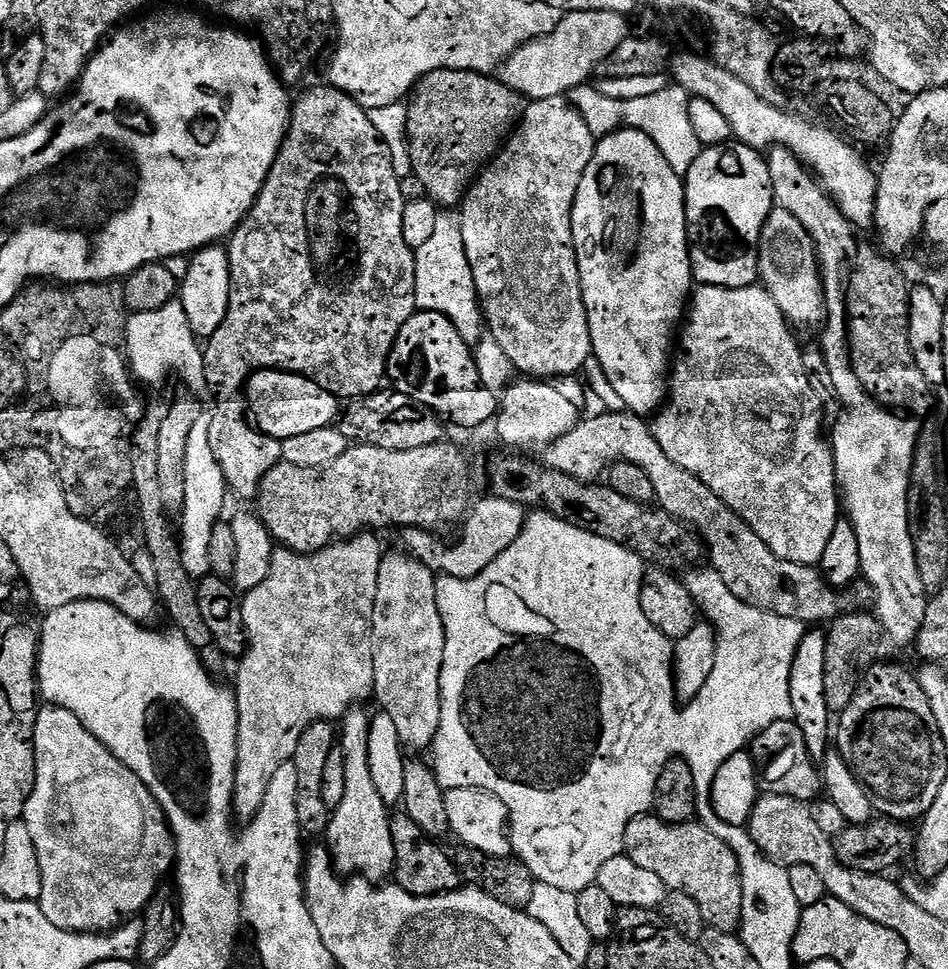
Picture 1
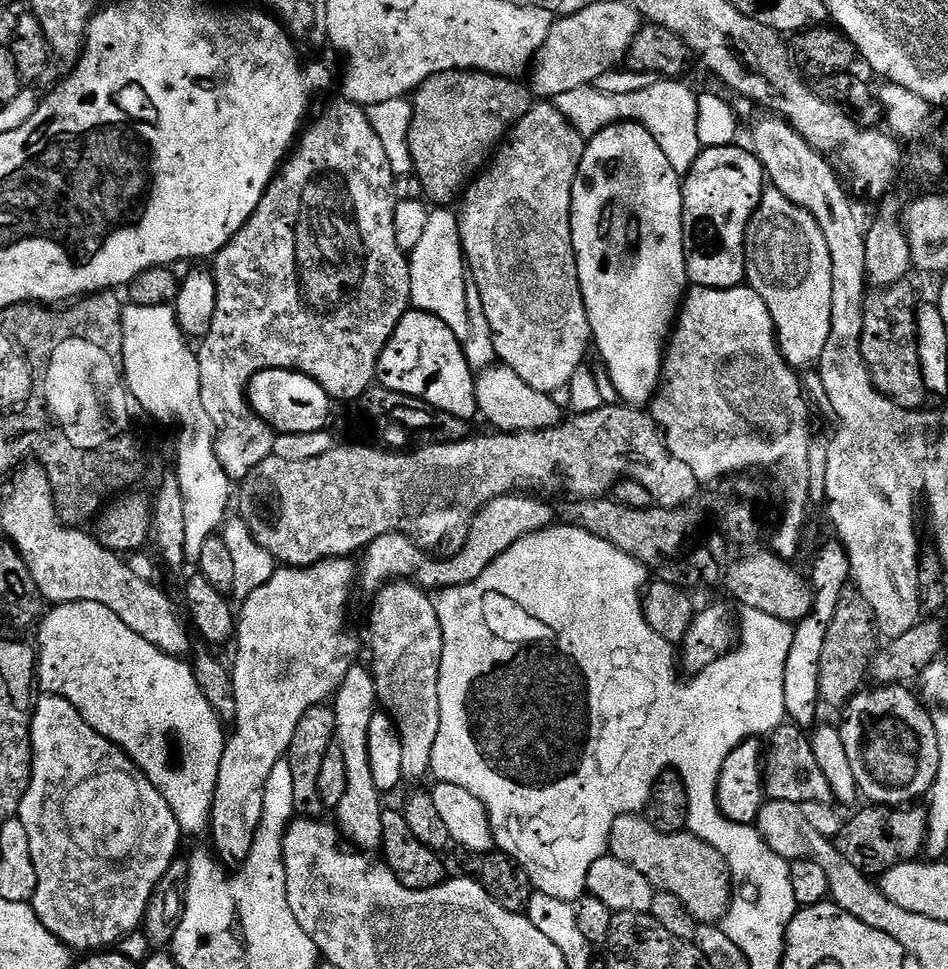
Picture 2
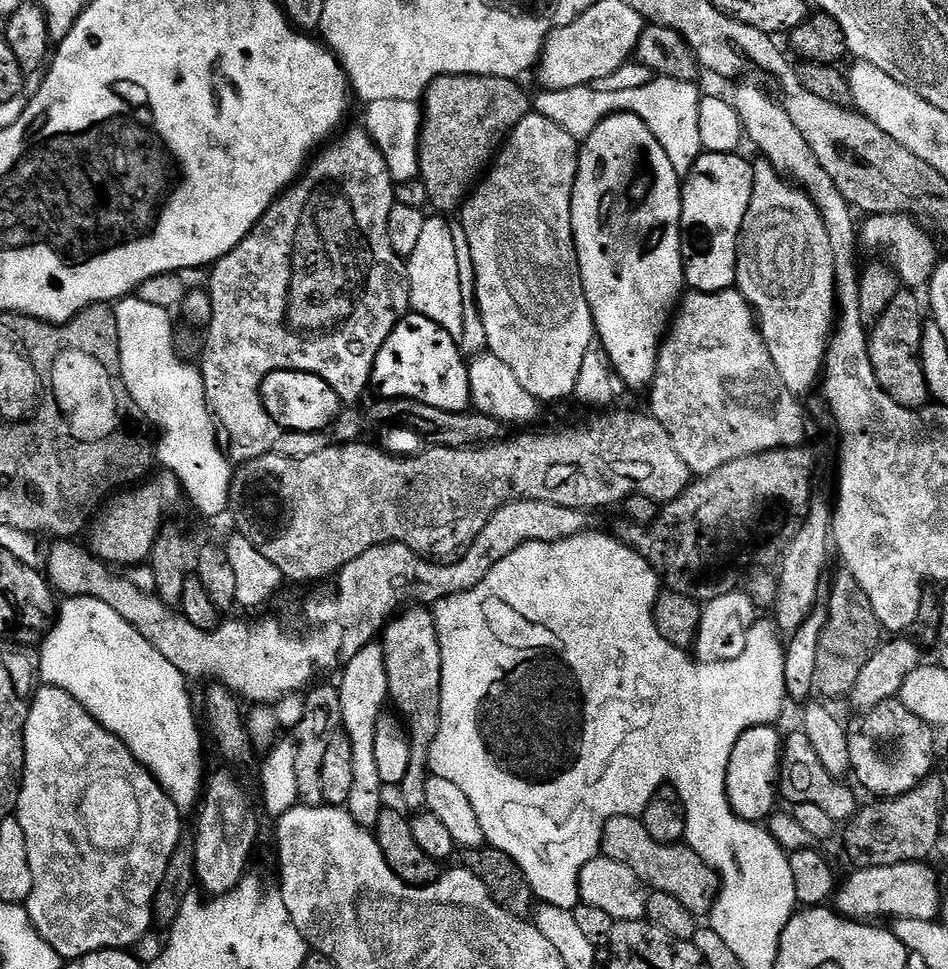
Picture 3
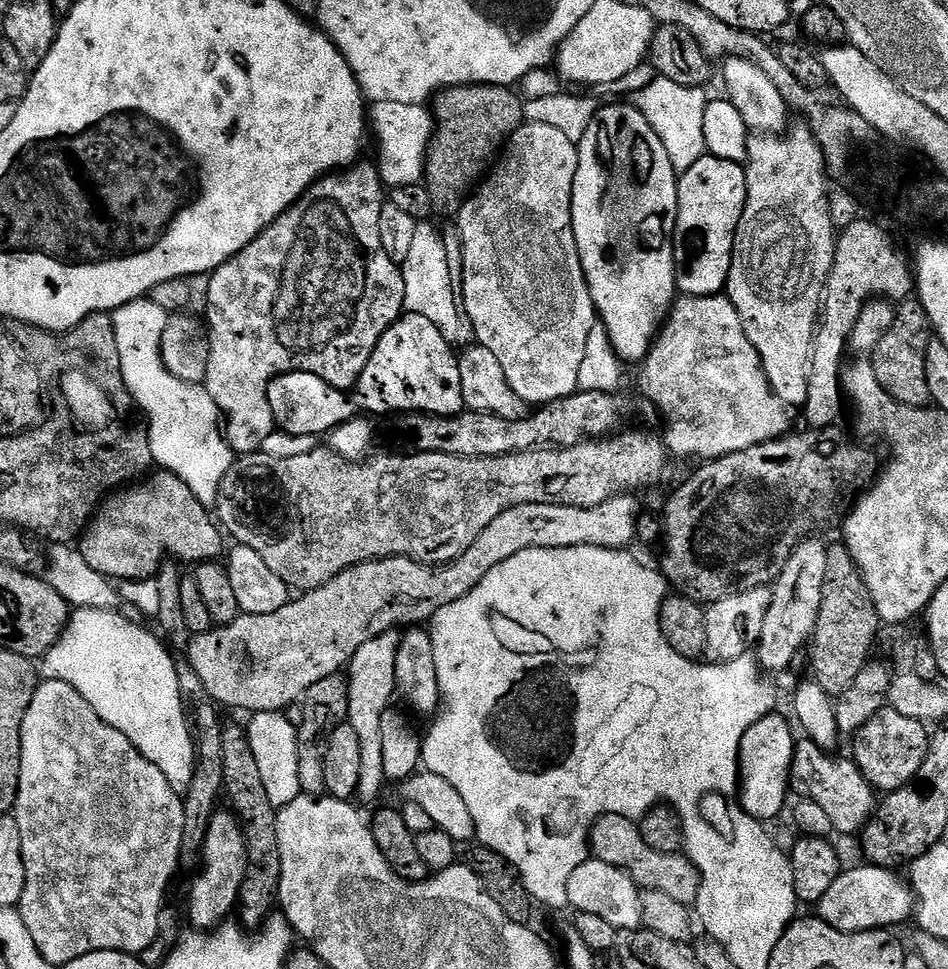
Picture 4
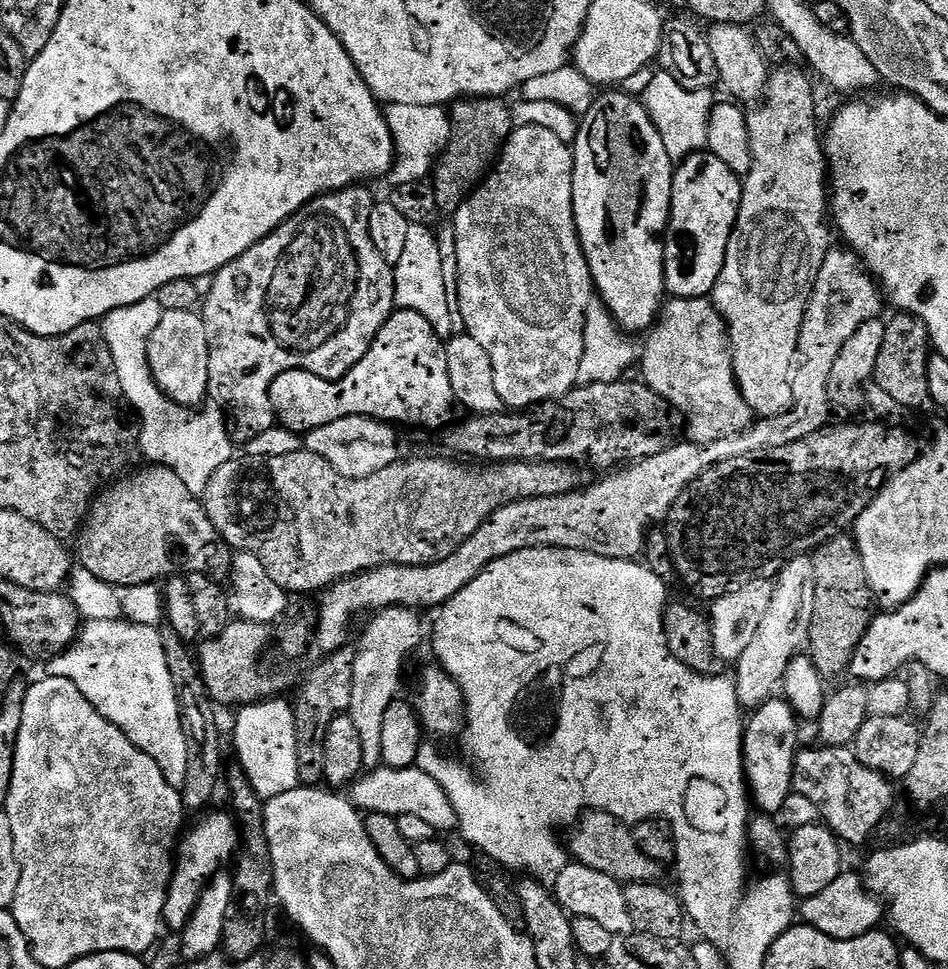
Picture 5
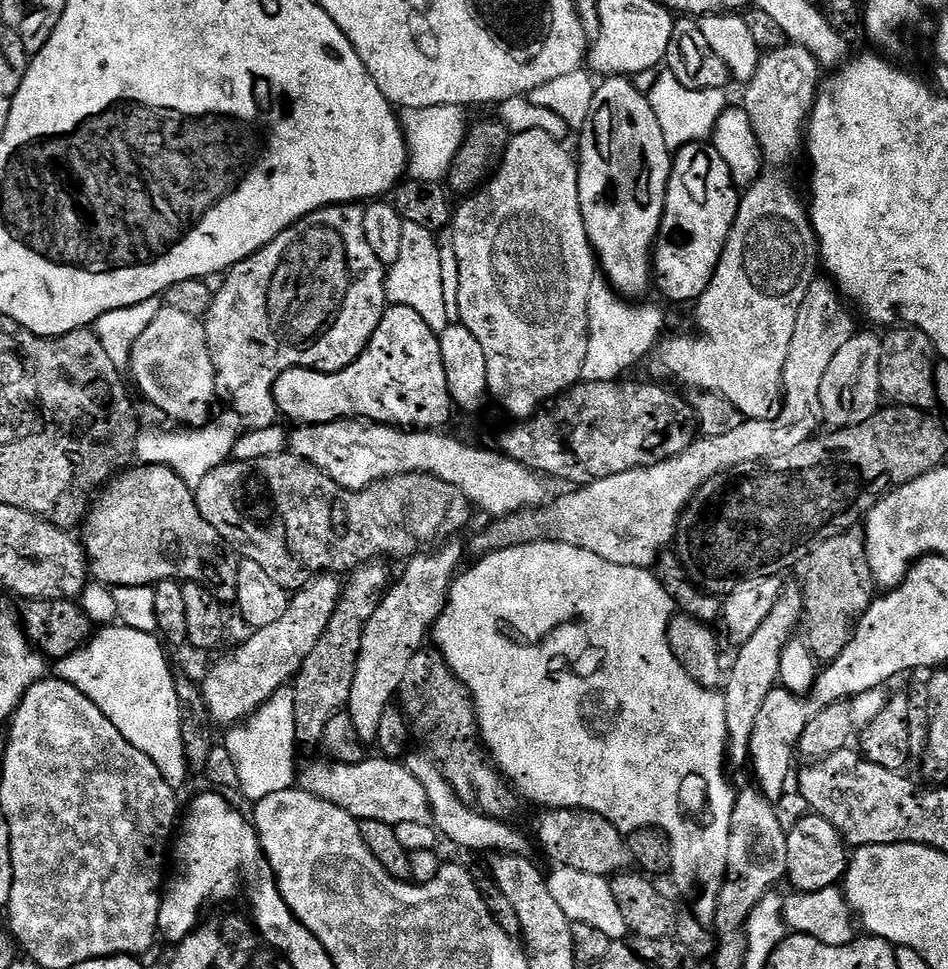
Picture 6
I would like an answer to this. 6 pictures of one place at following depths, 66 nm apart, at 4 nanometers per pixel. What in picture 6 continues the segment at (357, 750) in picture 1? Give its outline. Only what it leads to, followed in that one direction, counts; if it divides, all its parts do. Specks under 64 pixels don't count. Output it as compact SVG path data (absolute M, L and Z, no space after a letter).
M444 542L435 550L425 550L419 556L411 557L403 565L405 568L400 581L389 587L378 610L374 610L374 618L364 624L358 670L354 674L346 711L365 746L375 745L382 714L386 714L388 707L397 699L402 678L406 678L406 669L410 667L410 658L425 647L424 635L427 632L429 635L448 605L452 581L465 563L464 548L456 543Z

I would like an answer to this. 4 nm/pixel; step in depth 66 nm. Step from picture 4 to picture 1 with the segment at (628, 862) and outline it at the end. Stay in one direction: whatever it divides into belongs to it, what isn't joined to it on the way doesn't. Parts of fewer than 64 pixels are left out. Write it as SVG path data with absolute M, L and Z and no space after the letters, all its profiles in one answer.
M655 814L634 817L626 826L623 855L662 878L665 889L690 894L702 910L705 925L735 933L742 918L742 882L738 858L718 834L699 822L667 824Z

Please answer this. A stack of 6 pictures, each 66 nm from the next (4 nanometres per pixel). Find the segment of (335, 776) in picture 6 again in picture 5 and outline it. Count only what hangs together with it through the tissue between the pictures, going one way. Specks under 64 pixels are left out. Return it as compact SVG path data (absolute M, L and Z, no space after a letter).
M383 766L365 771L360 779L350 788L350 799L357 808L365 813L377 812L387 816L401 816L402 814L415 814L423 818L438 834L444 834L457 827L456 811L446 798L442 786L430 774L426 774L418 767L385 768Z

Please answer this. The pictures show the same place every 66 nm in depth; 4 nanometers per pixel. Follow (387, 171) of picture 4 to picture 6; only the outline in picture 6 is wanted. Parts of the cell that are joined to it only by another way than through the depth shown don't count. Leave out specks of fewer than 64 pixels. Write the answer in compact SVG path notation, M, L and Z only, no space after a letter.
M451 104L405 108L399 113L400 128L404 131L404 141L408 147L407 179L438 184L447 177L462 142L468 137L470 119L464 112L467 111L461 105Z

